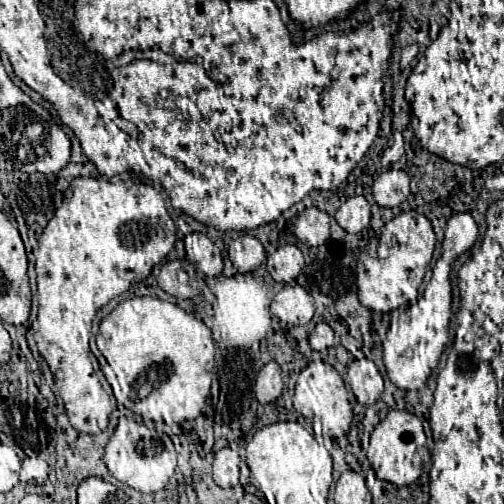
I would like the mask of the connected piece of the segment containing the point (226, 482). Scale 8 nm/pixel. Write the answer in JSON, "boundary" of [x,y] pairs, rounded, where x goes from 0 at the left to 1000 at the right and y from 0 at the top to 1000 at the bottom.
{"boundary":[[[454,887],[431,895],[423,915],[423,954],[442,970],[474,962],[474,915],[478,907],[470,903],[470,895]]]}

